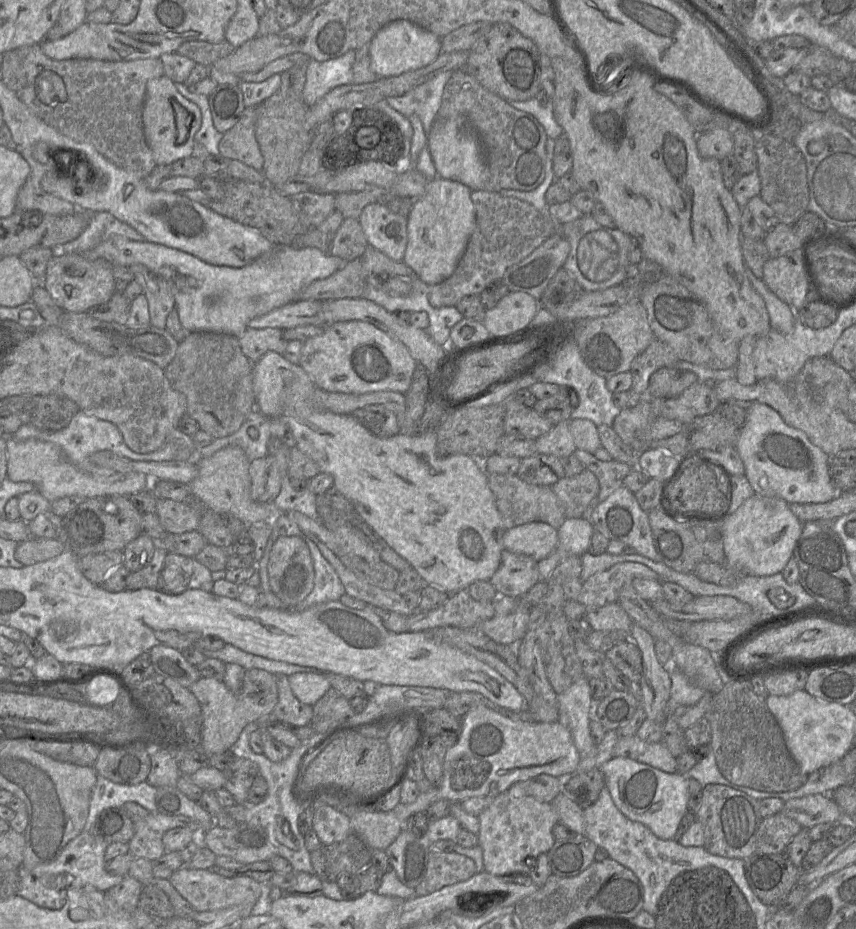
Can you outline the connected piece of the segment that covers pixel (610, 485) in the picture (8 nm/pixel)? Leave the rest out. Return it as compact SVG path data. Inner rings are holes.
M577 449L574 454L583 463L586 469L591 471L598 479L600 491L598 496L590 503L583 514L583 519L591 522L593 509L597 504L608 498L616 489L623 485L626 476L633 468L616 460L601 461L593 454Z

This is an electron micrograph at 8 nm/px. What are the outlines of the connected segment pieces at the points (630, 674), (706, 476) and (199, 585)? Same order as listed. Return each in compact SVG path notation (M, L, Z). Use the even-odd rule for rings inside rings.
M626 640L606 652L606 658L636 687L641 681L642 655L632 640Z
M696 458L682 464L665 494L664 505L672 513L701 516L725 516L729 509L707 461Z
M168 553L164 561L164 568L171 565L177 565L182 569L188 589L200 589L205 592L212 592L214 584L211 577L212 573L200 564L195 557Z

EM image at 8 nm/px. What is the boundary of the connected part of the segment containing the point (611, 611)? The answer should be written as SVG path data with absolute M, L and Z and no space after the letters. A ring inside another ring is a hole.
M618 603L599 608L587 608L585 614L594 631L621 630L629 634L633 621Z

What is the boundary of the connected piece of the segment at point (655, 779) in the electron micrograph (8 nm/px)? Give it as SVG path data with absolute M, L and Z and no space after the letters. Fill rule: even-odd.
M612 757L600 767L616 807L630 820L642 823L662 840L674 838L687 812L687 779L679 773L665 773L650 765L623 757Z

